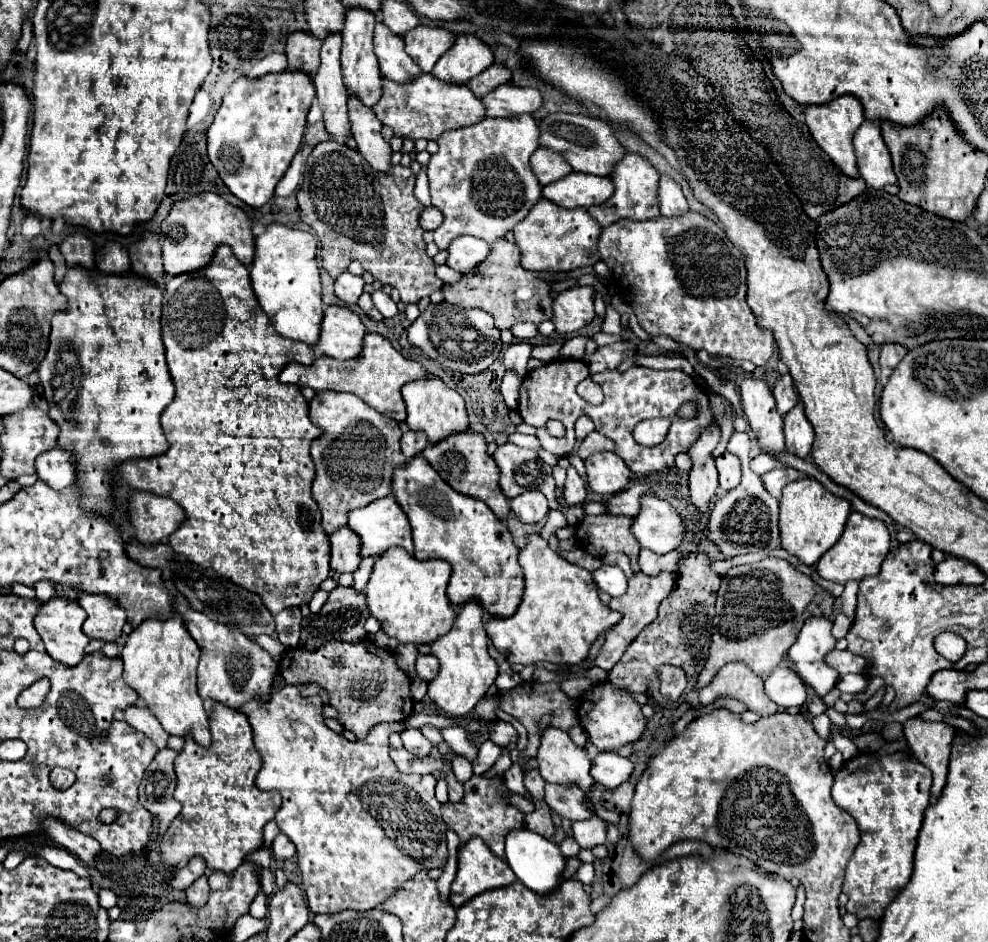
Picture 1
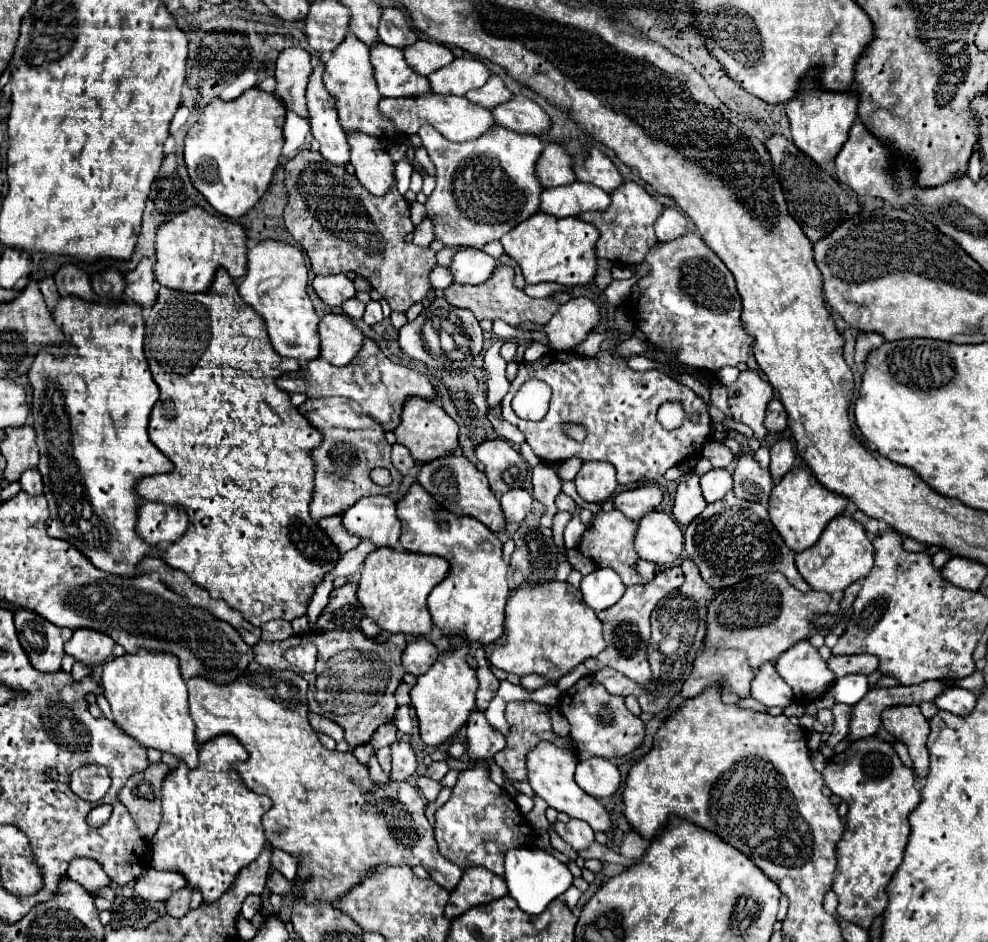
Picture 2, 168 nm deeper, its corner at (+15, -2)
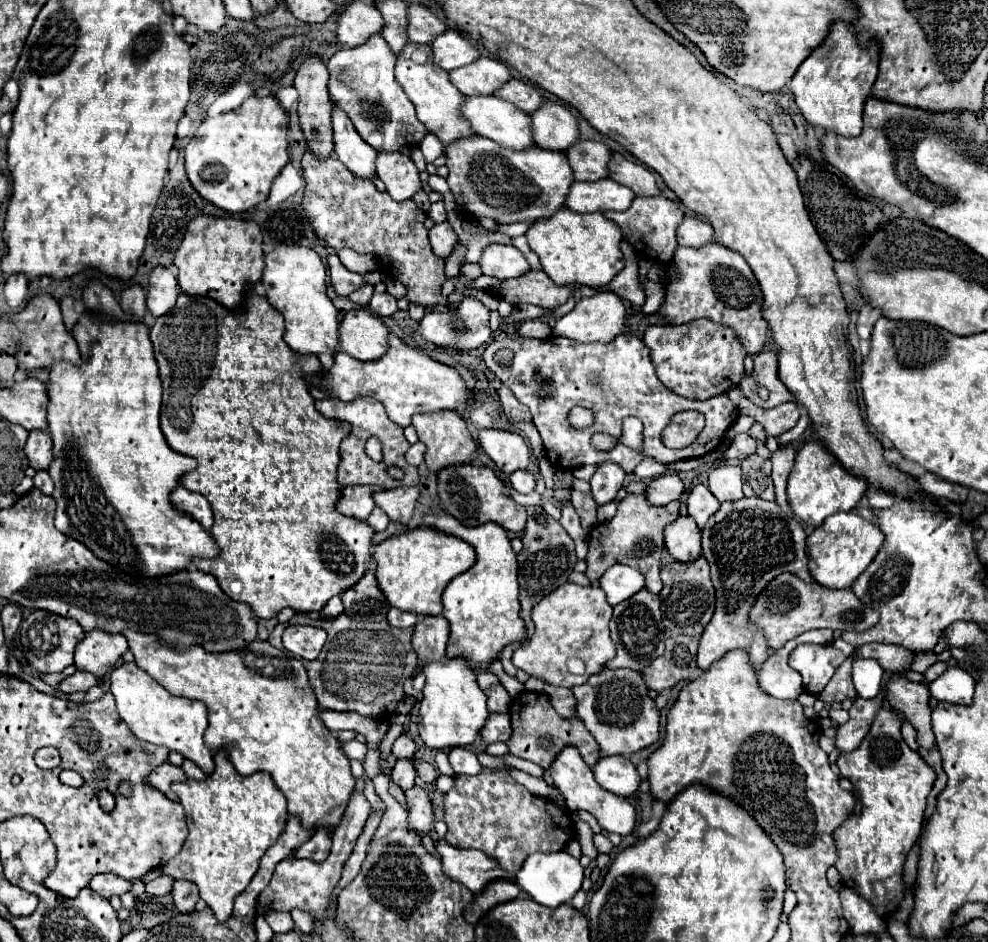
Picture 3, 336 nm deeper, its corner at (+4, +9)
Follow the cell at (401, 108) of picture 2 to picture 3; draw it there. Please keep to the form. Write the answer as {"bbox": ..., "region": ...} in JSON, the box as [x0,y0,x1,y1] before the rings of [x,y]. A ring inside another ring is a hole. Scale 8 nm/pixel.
{"bbox":[462,96,536,150],"region":[[[492,96],[492,98],[466,98],[462,110],[464,110],[464,116],[472,122],[472,128],[478,136],[490,138],[496,144],[500,144],[502,148],[528,150],[528,148],[536,146],[536,142],[532,138],[532,120],[530,120],[530,116],[524,114],[522,110],[518,110],[516,106],[512,106],[506,100],[500,100],[496,96]]]}

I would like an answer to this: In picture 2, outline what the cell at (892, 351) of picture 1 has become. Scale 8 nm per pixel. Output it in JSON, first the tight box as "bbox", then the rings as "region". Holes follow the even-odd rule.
{"bbox":[855,333,885,365],"region":[[[861,333],[861,335],[857,337],[857,345],[855,345],[855,363],[857,363],[857,365],[865,363],[867,355],[869,355],[873,349],[877,349],[883,341],[885,341],[885,339],[883,339],[881,335],[877,335],[877,333]]]}

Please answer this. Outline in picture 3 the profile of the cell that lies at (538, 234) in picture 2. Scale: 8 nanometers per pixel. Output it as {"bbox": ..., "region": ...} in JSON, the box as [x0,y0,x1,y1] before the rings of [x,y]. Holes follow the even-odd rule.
{"bbox":[526,208,624,286],"region":[[[562,208],[552,218],[536,220],[534,226],[526,232],[530,248],[538,254],[542,270],[556,282],[558,286],[606,286],[622,268],[624,268],[624,256],[620,250],[622,232],[618,226],[604,218],[604,214],[572,214],[568,208]]]}

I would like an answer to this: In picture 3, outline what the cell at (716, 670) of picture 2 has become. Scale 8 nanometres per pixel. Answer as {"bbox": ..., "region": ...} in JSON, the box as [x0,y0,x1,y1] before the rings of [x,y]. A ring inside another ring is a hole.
{"bbox":[698,498,812,670],"region":[[[760,498],[724,502],[702,530],[702,556],[710,564],[710,578],[716,590],[716,610],[706,624],[698,648],[698,668],[706,670],[722,654],[742,648],[750,654],[754,668],[768,658],[764,632],[748,616],[760,592],[780,574],[790,572],[804,582],[812,582],[806,558],[806,532],[796,518],[786,516],[780,506]]]}

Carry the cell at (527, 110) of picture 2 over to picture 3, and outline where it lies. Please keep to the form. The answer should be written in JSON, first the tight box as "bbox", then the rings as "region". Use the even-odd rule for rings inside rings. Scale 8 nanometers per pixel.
{"bbox":[532,100,578,152],"region":[[[546,100],[532,118],[534,140],[544,150],[566,152],[578,142],[578,120],[562,104]]]}

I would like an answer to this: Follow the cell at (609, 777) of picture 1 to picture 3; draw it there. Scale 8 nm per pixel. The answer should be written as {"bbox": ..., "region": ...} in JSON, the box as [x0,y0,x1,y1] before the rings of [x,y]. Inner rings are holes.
{"bbox":[594,756,640,798],"region":[[[612,756],[612,758],[602,758],[594,768],[594,778],[596,782],[622,798],[630,798],[638,786],[640,786],[640,776],[636,766],[628,758]]]}

